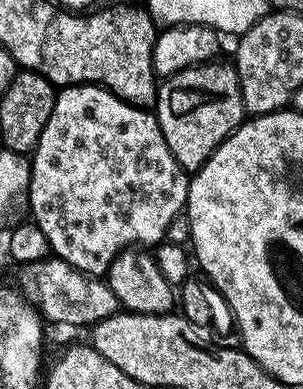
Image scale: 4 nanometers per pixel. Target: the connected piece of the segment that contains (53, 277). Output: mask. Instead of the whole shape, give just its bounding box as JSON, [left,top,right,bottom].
[18,256,122,328]

